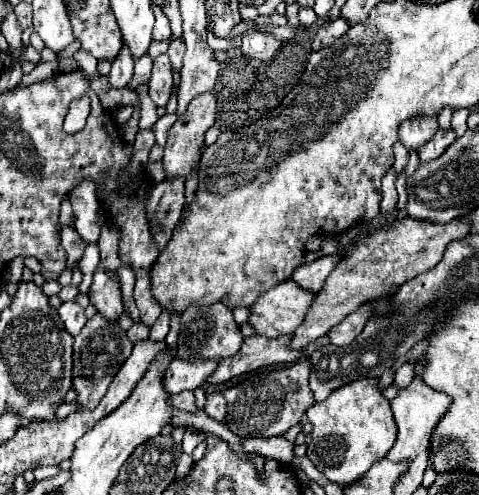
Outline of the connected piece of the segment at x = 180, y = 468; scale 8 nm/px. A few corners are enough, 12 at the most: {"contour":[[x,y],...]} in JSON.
{"contour":[[181,453],[177,463],[176,478],[189,473],[194,460],[191,455]]}

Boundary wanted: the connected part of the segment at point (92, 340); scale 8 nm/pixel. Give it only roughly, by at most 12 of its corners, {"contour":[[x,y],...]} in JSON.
{"contour":[[93,315],[73,343],[73,401],[95,409],[133,343]]}

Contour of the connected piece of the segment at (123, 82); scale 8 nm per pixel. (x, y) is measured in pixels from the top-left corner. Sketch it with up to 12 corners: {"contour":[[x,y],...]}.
{"contour":[[127,45],[113,59],[109,83],[127,87],[133,77],[133,55]]}

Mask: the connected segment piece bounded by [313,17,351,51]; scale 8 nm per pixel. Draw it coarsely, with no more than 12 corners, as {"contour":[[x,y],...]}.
{"contour":[[343,17],[327,19],[319,27],[313,49],[331,45],[345,35],[349,25]]}

